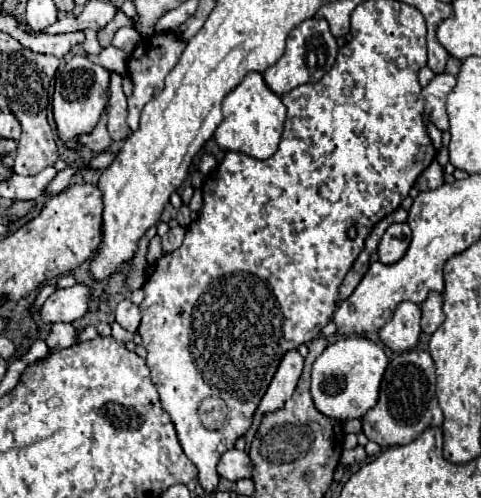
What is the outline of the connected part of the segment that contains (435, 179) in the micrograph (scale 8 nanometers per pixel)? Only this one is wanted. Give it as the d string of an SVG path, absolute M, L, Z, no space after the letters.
M433 161L417 179L417 187L423 187L425 189L435 189L444 183L443 180L444 172L441 169L441 165L437 161Z

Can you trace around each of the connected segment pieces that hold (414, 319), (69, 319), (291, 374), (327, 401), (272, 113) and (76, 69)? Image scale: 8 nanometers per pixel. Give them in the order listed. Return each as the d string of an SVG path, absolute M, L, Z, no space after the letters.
M403 301L397 305L393 319L379 329L379 337L395 353L409 351L419 341L419 333L421 333L419 321L421 321L419 305L411 301Z
M73 285L69 289L57 289L39 309L45 323L73 323L87 313L91 295L85 285Z
M297 351L285 353L267 393L263 395L263 399L257 407L257 411L265 415L265 413L273 413L273 411L283 409L285 401L293 395L293 391L297 387L297 381L301 377L301 369L303 369L303 357Z
M345 337L329 345L313 363L311 371L311 395L315 407L337 421L361 419L367 409L375 407L381 377L389 359L385 351L365 337Z
M247 73L247 77L223 99L223 115L225 119L215 131L219 147L227 151L245 151L247 155L253 155L257 159L267 159L277 151L287 117L287 107L283 105L281 97L267 87L261 73Z
M71 57L63 71L55 77L55 93L53 93L53 115L57 123L57 131L67 147L81 147L77 143L77 135L91 131L97 125L105 105L107 105L107 89L109 89L109 71L101 65L89 61L87 57Z

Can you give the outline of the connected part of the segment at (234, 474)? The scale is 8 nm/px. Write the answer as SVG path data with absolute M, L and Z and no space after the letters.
M229 449L221 455L219 463L217 463L217 473L223 475L229 481L237 481L243 477L251 475L251 463L249 463L249 455L245 451L239 449Z

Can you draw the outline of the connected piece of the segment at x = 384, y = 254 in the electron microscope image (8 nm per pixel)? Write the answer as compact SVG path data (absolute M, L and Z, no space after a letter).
M407 223L389 225L379 241L379 249L377 249L379 261L395 263L397 259L401 259L401 255L405 255L409 243L411 243L411 229Z

